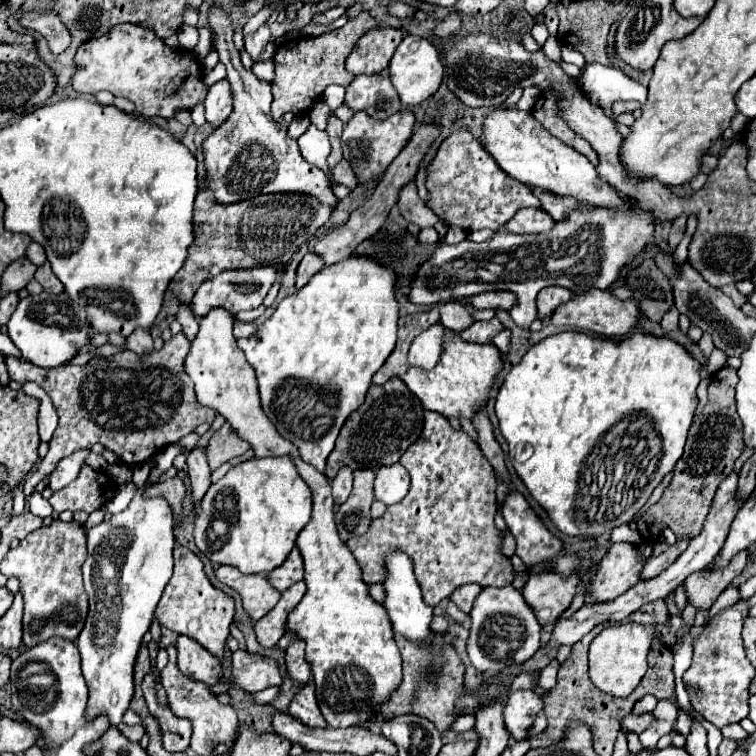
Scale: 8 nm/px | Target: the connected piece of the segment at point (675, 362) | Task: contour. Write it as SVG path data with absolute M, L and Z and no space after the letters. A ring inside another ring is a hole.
M577 331L557 333L557 335L551 335L551 337L535 343L523 355L523 359L511 367L511 371L507 373L507 377L499 389L497 401L495 401L495 415L499 419L499 429L509 445L509 461L515 467L519 479L525 483L525 487L529 489L533 499L547 511L549 519L561 533L565 533L569 537L581 537L581 539L591 539L591 537L611 533L615 527L629 523L633 519L633 515L637 513L637 509L651 497L653 489L663 481L663 477L673 471L677 459L683 455L687 431L691 427L693 413L697 409L695 389L701 381L699 367L701 367L699 361L695 361L679 343L675 343L667 337L659 339L653 335L635 333L629 339L613 341L613 339L591 337L587 333L577 333Z

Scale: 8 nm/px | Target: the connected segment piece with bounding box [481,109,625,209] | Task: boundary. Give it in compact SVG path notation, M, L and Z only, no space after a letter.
M495 109L485 117L481 129L483 129L481 135L483 147L509 177L529 187L541 187L557 195L575 197L581 203L609 209L625 207L621 195L611 185L601 183L595 167L587 161L587 157L563 145L559 139L551 137L551 133L547 133L547 129L543 129L543 125L529 111Z

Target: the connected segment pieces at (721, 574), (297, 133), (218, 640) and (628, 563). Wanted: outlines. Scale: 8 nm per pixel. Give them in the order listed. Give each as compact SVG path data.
M741 551L731 559L731 563L725 569L713 571L709 577L701 577L699 573L687 577L687 581L683 583L687 603L691 603L697 611L701 609L709 611L715 599L725 591L725 587L743 571L745 563L747 563L747 551Z
M308 115L295 117L287 129L287 135L297 140L307 130L310 124Z
M175 547L173 559L175 559L173 577L161 595L161 601L155 611L155 619L163 627L175 631L177 635L187 635L199 641L209 653L221 659L225 649L225 639L229 637L229 625L235 615L233 599L209 583L201 559L193 555L187 547Z
M615 543L599 563L599 571L587 589L591 603L613 601L639 581L643 563L637 561L637 547L633 543Z

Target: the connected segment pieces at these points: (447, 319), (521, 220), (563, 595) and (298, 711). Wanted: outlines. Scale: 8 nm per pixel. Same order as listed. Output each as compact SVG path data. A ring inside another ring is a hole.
M457 300L440 303L438 308L442 324L450 330L462 331L476 321Z
M525 207L519 209L511 221L507 221L505 229L511 233L547 233L553 225L555 221L543 209Z
M537 573L529 577L521 593L533 609L539 625L549 627L571 605L579 583L581 577L577 573L571 573L569 577L561 577L557 573Z
M305 685L293 697L287 713L291 717L295 717L297 721L303 721L303 725L307 725L307 727L327 727L321 711L319 711L319 705L317 705L317 699L315 699L315 687L313 685Z

